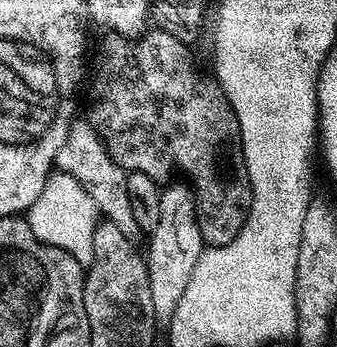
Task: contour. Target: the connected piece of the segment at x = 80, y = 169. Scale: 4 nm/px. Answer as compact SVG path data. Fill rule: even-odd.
M81 117L75 118L70 124L70 132L67 134L64 145L60 145L60 151L54 157L57 170L64 175L76 177L80 185L92 197L92 201L98 206L99 212L109 222L115 223L120 228L124 237L134 239L139 234L136 225L136 217L132 217L132 205L128 202L128 185L126 184L127 172L108 153L108 149L102 144L102 139L92 129L90 123Z

